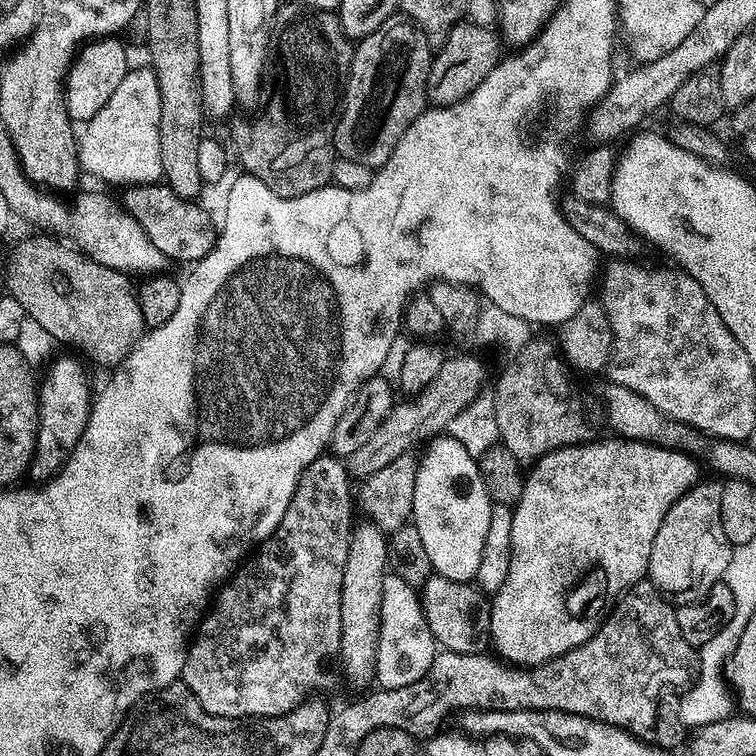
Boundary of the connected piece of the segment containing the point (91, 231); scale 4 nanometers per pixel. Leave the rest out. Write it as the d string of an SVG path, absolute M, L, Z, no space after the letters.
M84 192L77 198L72 210L72 232L76 235L75 243L85 256L125 274L159 273L160 263L165 263L166 260L131 216L100 192Z

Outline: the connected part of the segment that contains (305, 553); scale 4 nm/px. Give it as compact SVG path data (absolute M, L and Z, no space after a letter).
M325 454L314 462L310 462L310 466L306 466L306 470L290 498L290 506L286 506L286 514L282 514L282 522L278 522L274 534L270 538L266 538L264 543L259 545L237 567L231 579L215 593L210 604L211 611L201 619L191 637L188 650L184 654L184 671L182 673L182 683L192 691L194 698L198 698L198 702L210 714L225 716L226 718L262 715L285 716L287 712L294 710L299 704L305 703L309 697L316 694L319 688L324 688L331 682L332 672L328 669L328 663L332 659L335 661L340 654L340 643L342 642L342 570L346 570L348 543L354 527L354 519L352 520L354 486L352 490L351 482L353 483L350 479L347 463L335 454Z

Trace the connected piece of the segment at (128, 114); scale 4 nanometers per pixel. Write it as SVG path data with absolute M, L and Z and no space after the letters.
M130 70L110 102L94 114L78 136L78 159L85 173L97 176L108 184L131 186L154 184L163 177L160 149L160 86L151 70Z

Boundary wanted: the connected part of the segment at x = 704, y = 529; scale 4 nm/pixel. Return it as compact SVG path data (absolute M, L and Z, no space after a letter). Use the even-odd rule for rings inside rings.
M706 480L697 482L670 506L658 534L654 534L654 546L650 546L647 579L653 580L665 597L677 596L680 602L697 599L721 583L732 557L734 546L726 538L726 530L722 530L724 484Z

